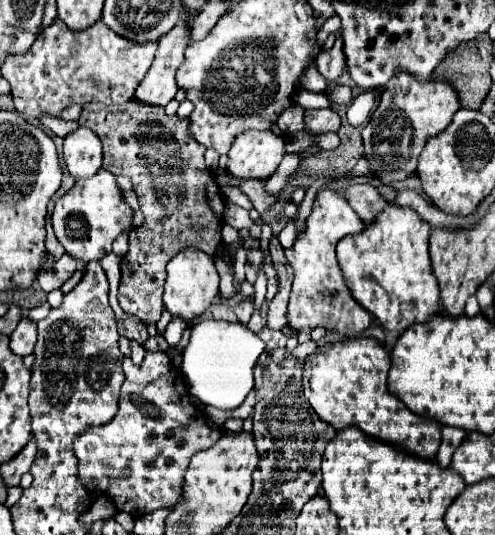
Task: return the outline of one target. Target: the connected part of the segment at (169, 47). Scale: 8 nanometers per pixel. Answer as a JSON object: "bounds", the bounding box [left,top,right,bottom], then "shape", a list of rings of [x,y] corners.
{"bounds":[132,18,190,106],"shape":[[[182,18],[176,30],[160,38],[152,70],[136,88],[132,96],[134,100],[148,106],[166,106],[176,96],[178,86],[174,82],[174,74],[182,64],[186,44],[190,44],[190,28]]]}

